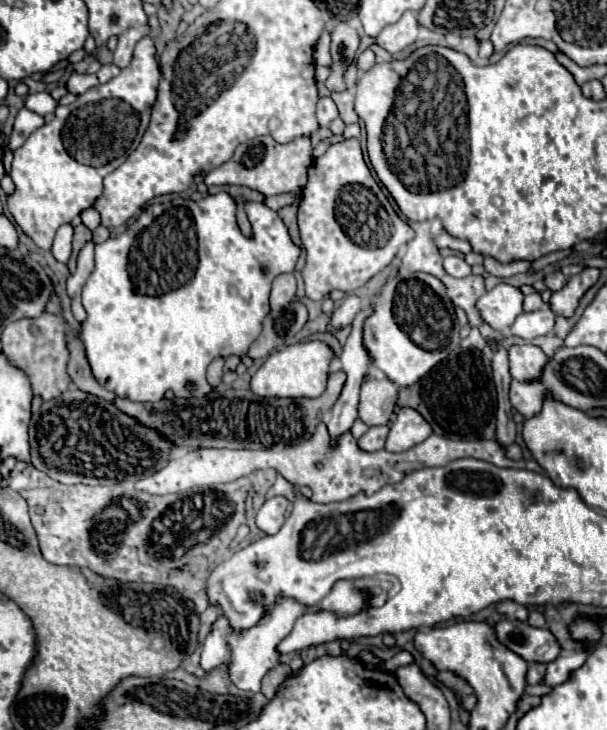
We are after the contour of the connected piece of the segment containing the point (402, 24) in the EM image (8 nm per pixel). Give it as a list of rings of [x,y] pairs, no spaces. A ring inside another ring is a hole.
[[[405,12],[403,18],[387,28],[383,28],[383,32],[375,38],[375,42],[389,50],[391,54],[397,54],[401,50],[405,50],[407,46],[411,46],[417,40],[417,32],[419,32],[419,24],[415,20],[415,12]]]

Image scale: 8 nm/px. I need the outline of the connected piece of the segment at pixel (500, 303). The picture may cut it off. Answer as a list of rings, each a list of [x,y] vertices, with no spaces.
[[[497,284],[493,290],[485,292],[479,298],[477,310],[483,322],[487,322],[493,330],[505,330],[523,312],[521,304],[523,294],[519,292],[519,288],[509,284]]]

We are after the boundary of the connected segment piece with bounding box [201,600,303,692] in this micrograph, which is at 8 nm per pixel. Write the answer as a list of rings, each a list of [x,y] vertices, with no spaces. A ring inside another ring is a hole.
[[[279,600],[279,604],[275,604],[275,608],[271,608],[271,612],[267,612],[267,616],[259,620],[259,624],[255,624],[255,628],[247,628],[247,632],[235,632],[235,628],[227,624],[227,616],[223,616],[221,612],[201,646],[201,668],[205,672],[213,672],[225,664],[229,680],[239,690],[261,692],[263,676],[271,668],[275,668],[275,664],[281,664],[281,654],[277,650],[279,640],[283,640],[291,632],[299,616],[303,616],[303,604],[299,604],[297,600]]]

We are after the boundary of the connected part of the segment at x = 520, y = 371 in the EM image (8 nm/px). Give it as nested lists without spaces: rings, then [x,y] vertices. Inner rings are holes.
[[[521,344],[521,346],[513,346],[509,350],[511,376],[519,382],[539,380],[543,376],[547,362],[549,362],[549,358],[545,356],[545,352],[533,344]]]

